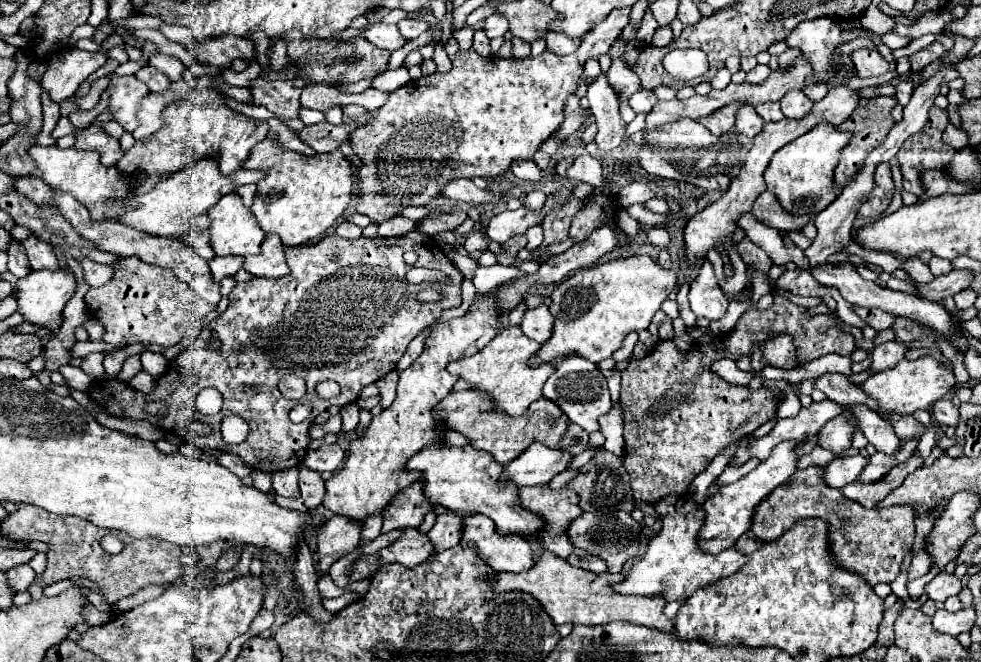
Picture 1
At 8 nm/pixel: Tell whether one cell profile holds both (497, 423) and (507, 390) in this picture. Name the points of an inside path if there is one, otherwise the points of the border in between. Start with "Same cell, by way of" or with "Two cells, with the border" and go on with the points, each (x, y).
Two cells, with the border (473, 389), (490, 393), (498, 412), (509, 414), (510, 416), (521, 416), (528, 410), (532, 402), (543, 397)

